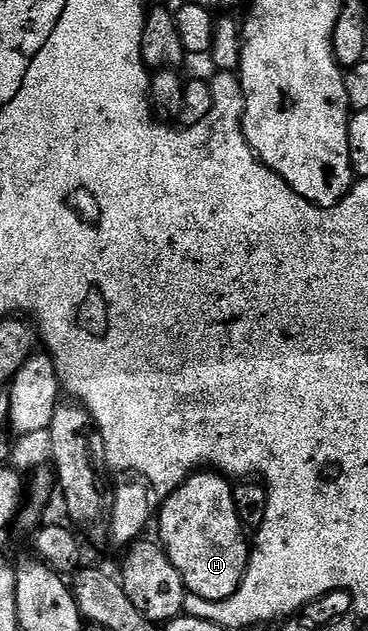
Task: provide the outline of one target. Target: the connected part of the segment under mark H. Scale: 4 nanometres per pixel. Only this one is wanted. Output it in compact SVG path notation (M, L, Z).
M195 472L180 488L165 495L163 502L162 511L156 514L157 537L172 564L176 564L187 591L209 602L228 600L240 588L252 549L251 543L246 543L247 531L236 512L231 479L217 472Z

